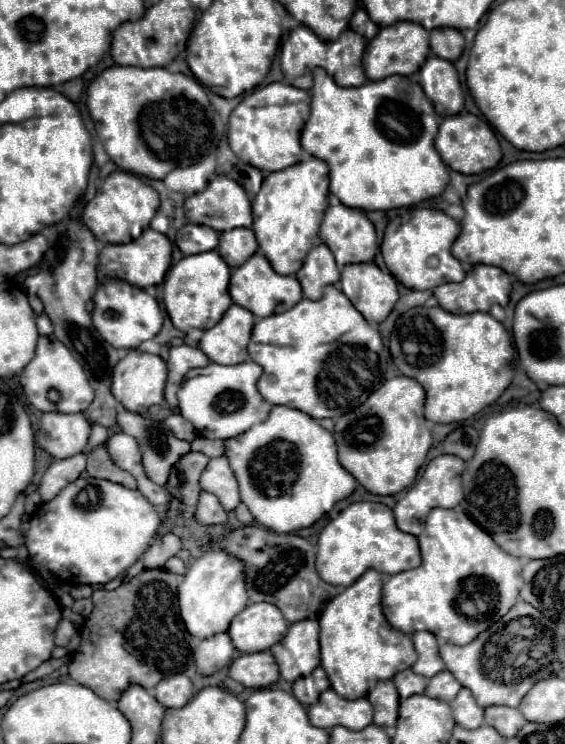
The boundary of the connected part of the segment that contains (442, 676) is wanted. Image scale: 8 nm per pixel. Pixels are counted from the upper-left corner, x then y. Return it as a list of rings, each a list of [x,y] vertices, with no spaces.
[[[442,671],[442,673],[434,675],[434,677],[428,681],[426,695],[450,703],[460,689],[462,689],[462,685],[454,679],[454,675],[452,675],[450,671]]]

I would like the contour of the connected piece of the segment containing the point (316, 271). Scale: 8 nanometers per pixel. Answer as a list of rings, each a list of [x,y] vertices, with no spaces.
[[[324,243],[314,247],[308,253],[302,269],[296,273],[296,277],[302,285],[302,291],[304,291],[306,299],[312,299],[312,301],[320,299],[322,289],[326,285],[338,283],[338,279],[340,279],[340,269],[334,261],[334,255],[332,255],[330,247],[324,245]]]

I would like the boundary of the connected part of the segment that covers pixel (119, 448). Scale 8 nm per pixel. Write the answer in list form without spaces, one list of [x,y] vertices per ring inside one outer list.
[[[118,431],[106,441],[106,447],[108,447],[108,453],[110,453],[112,461],[120,469],[132,473],[138,481],[144,479],[140,447],[138,447],[138,443],[136,443],[136,439],[132,435],[128,435],[124,431]]]

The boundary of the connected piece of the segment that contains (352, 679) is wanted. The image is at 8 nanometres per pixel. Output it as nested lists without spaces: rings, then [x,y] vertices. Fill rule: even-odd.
[[[368,569],[356,583],[330,599],[320,615],[322,667],[332,689],[344,699],[366,697],[370,681],[392,679],[396,673],[410,669],[418,659],[410,635],[386,625],[380,597],[382,577],[378,571]]]

